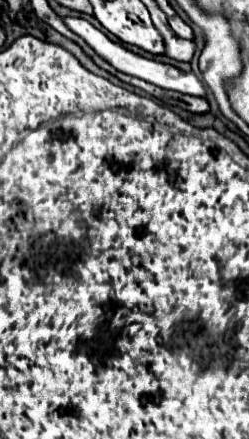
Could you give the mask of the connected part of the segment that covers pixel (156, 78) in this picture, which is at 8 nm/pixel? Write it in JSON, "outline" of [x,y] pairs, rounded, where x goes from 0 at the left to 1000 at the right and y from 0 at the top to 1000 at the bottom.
{"outline":[[[261,36],[253,41],[253,55],[301,73],[317,87],[333,87],[414,137],[430,137],[454,155],[470,155],[478,164],[502,164],[518,173],[542,173],[542,178],[566,178],[566,182],[590,182],[639,200],[663,200],[663,205],[711,205],[711,210],[735,210],[735,214],[767,214],[767,219],[823,219],[823,200],[815,191],[791,182],[791,173],[775,164],[735,164],[687,146],[663,146],[663,141],[639,141],[639,137],[614,137],[614,132],[582,132],[582,128],[558,128],[526,114],[510,114],[494,100],[478,96],[454,96],[446,87],[430,87],[406,68],[390,68],[373,55],[357,55],[349,46],[333,41],[293,41],[293,36]]]}

